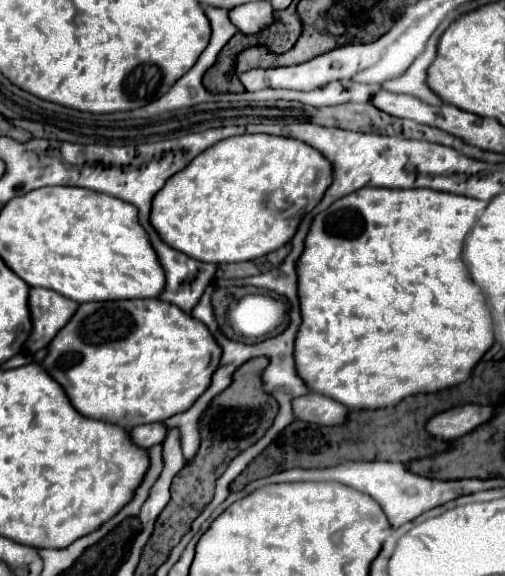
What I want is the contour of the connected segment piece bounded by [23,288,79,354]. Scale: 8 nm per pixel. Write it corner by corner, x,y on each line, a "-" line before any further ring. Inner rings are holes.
31,288
29,290
29,312
33,330
23,344
25,354
35,354
43,350
53,336
69,322
73,312
79,308
77,302
47,290
47,288

